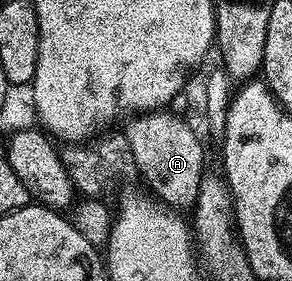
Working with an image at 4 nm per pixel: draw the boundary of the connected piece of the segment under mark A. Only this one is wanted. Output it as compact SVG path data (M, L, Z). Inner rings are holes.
M144 112L126 127L129 145L139 171L149 174L152 190L161 203L172 208L191 207L199 194L200 182L206 175L204 146L188 122L168 112Z

